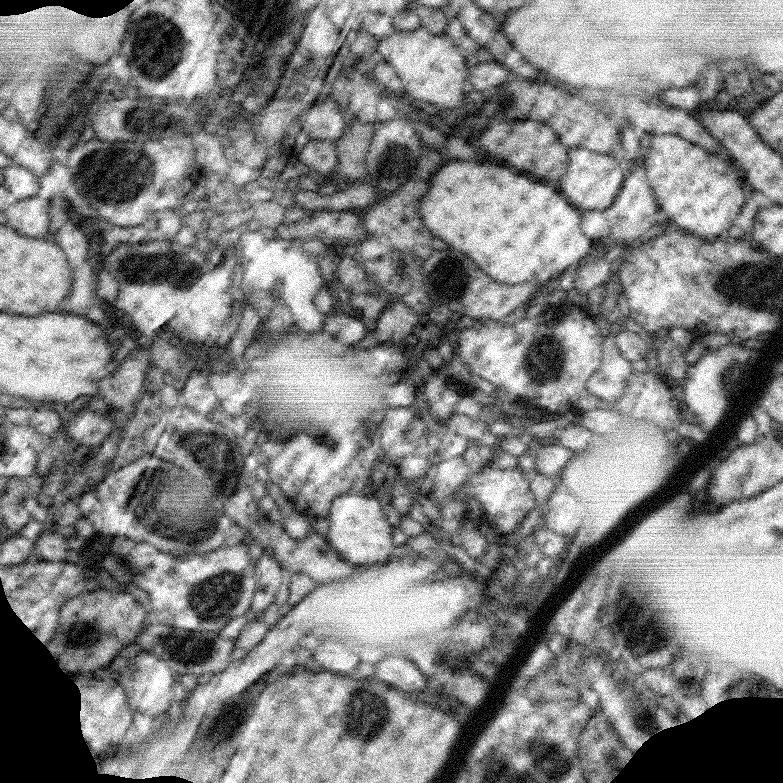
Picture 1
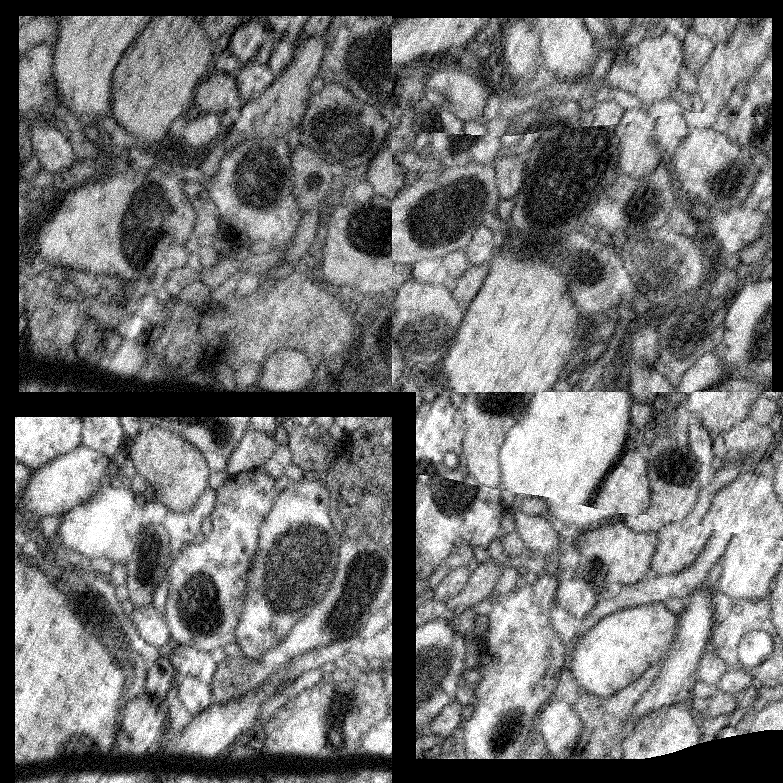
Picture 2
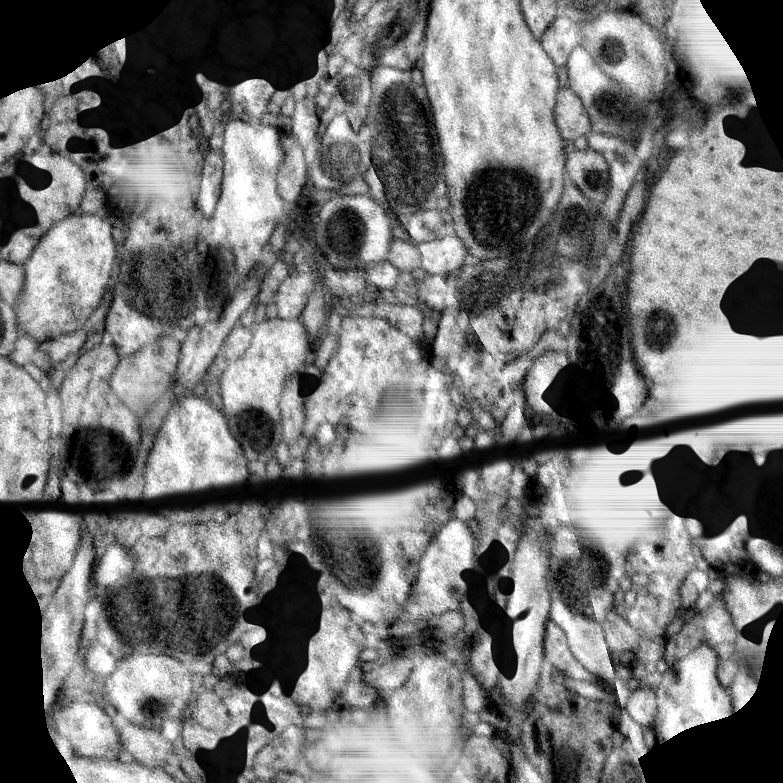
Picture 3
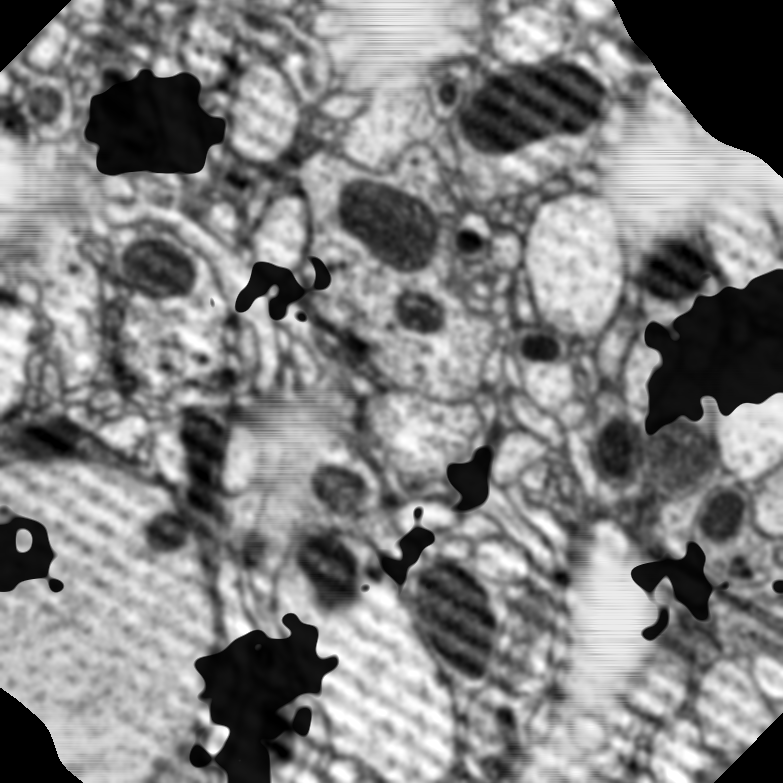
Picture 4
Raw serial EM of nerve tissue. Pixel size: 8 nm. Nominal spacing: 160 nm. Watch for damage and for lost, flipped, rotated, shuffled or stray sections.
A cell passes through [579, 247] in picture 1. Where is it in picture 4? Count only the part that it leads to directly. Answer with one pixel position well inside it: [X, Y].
[573, 254]

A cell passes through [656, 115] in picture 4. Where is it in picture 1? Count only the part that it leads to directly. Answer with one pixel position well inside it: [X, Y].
[432, 68]

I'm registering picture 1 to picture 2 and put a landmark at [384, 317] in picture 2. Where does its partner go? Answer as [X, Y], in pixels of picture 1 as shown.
[244, 33]

